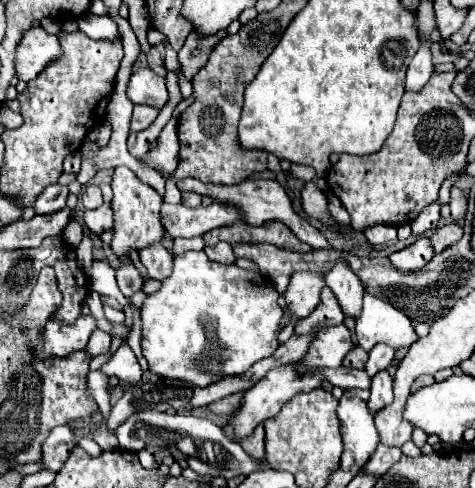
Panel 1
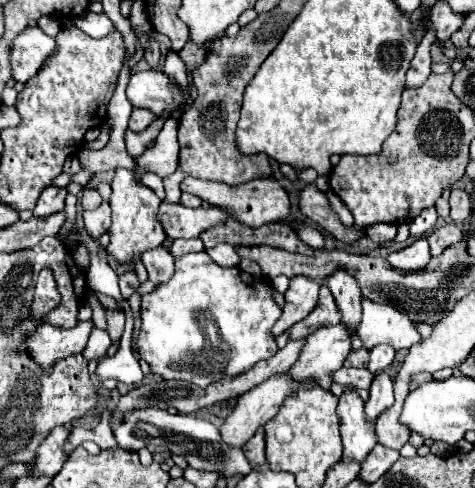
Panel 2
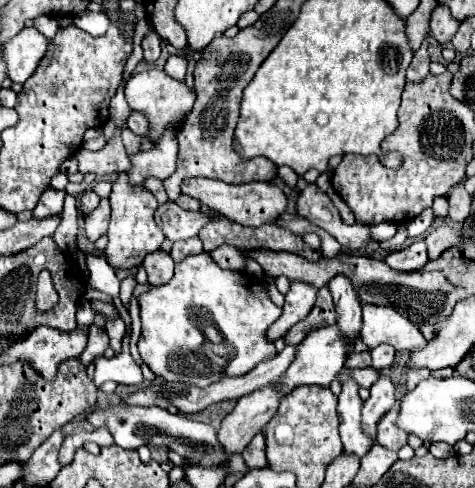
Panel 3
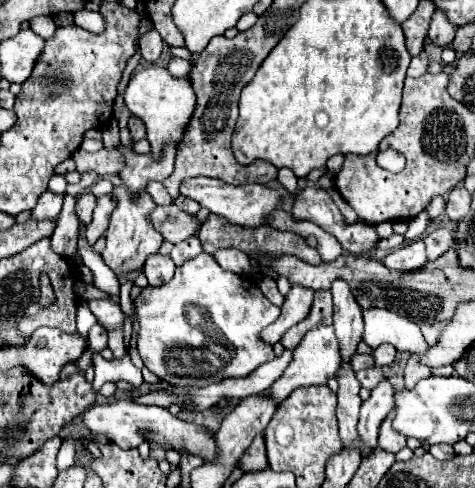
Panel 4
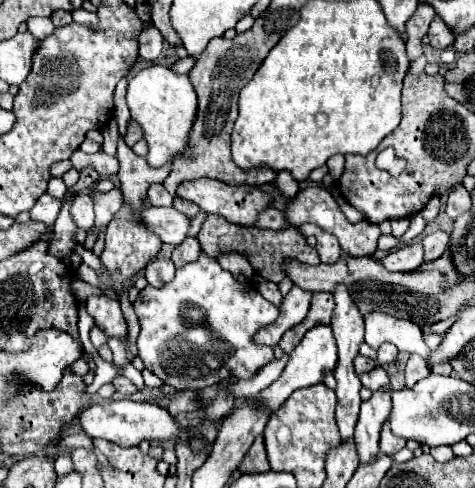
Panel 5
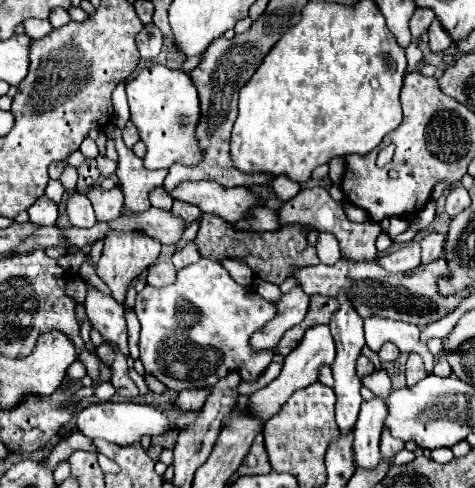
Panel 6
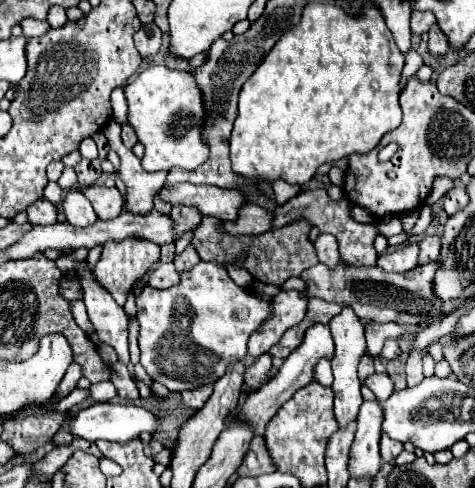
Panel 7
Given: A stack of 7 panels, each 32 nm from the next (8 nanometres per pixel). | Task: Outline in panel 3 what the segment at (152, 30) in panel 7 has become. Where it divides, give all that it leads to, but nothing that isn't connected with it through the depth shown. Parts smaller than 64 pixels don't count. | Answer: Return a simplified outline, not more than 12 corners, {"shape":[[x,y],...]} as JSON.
{"shape":[[150,32],[142,40],[144,60],[154,64],[160,58],[162,38]]}

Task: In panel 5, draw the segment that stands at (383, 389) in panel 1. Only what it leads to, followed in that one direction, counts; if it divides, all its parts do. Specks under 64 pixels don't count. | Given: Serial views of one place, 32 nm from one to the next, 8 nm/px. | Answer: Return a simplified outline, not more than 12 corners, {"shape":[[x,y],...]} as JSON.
{"shape":[[388,390],[361,404],[356,436],[360,464],[380,454],[380,428],[390,414]]}

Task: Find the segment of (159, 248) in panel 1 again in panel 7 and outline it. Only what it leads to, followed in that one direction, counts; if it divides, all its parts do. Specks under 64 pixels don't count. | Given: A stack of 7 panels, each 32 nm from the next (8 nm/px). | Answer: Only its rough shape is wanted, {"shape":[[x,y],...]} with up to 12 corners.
{"shape":[[158,264],[148,284],[164,290],[180,282],[174,264]]}

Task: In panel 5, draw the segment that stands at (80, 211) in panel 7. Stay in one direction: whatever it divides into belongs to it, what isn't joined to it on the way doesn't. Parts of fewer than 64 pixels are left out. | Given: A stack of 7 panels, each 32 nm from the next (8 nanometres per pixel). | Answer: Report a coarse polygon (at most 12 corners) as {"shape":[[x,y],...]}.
{"shape":[[90,194],[72,196],[70,214],[78,228],[92,228]]}

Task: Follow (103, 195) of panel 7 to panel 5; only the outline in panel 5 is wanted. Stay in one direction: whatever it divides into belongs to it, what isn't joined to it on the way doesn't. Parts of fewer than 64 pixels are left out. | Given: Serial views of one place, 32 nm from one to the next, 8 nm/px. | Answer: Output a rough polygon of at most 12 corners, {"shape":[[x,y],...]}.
{"shape":[[90,192],[96,226],[106,226],[122,206],[122,192]]}

